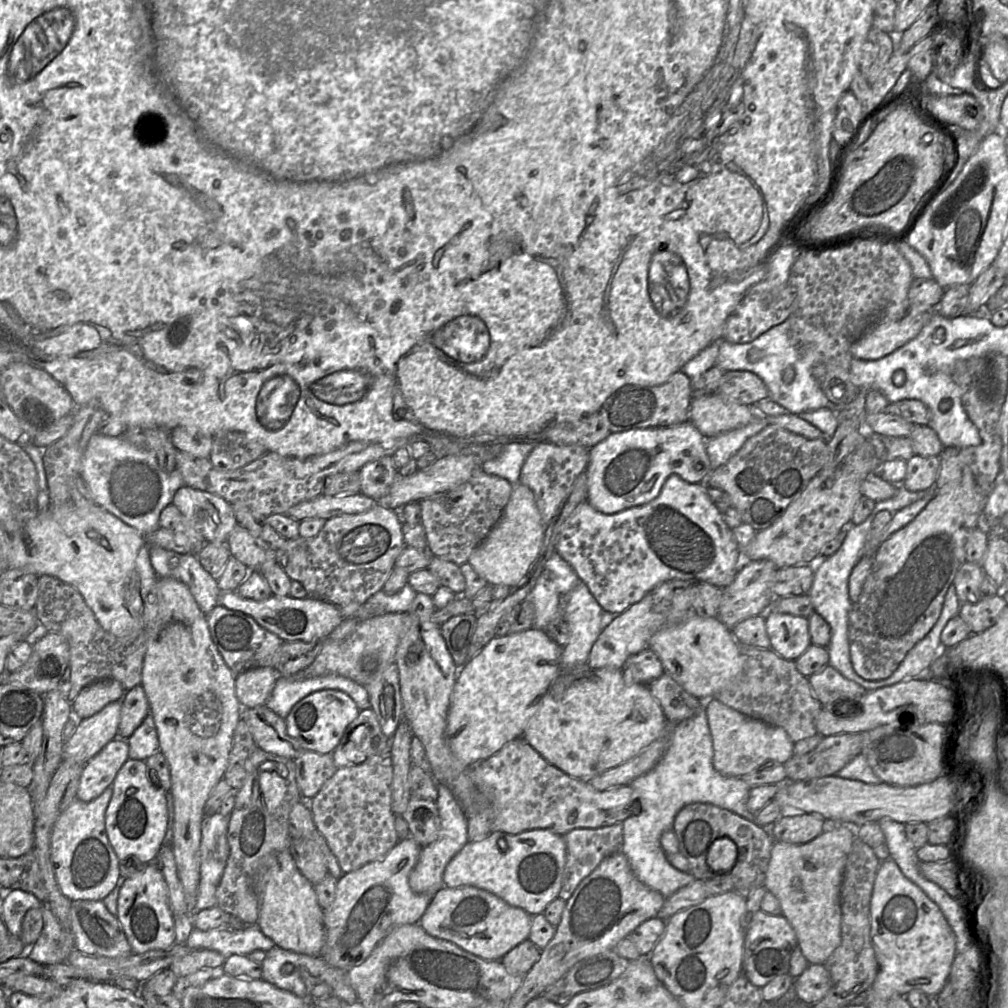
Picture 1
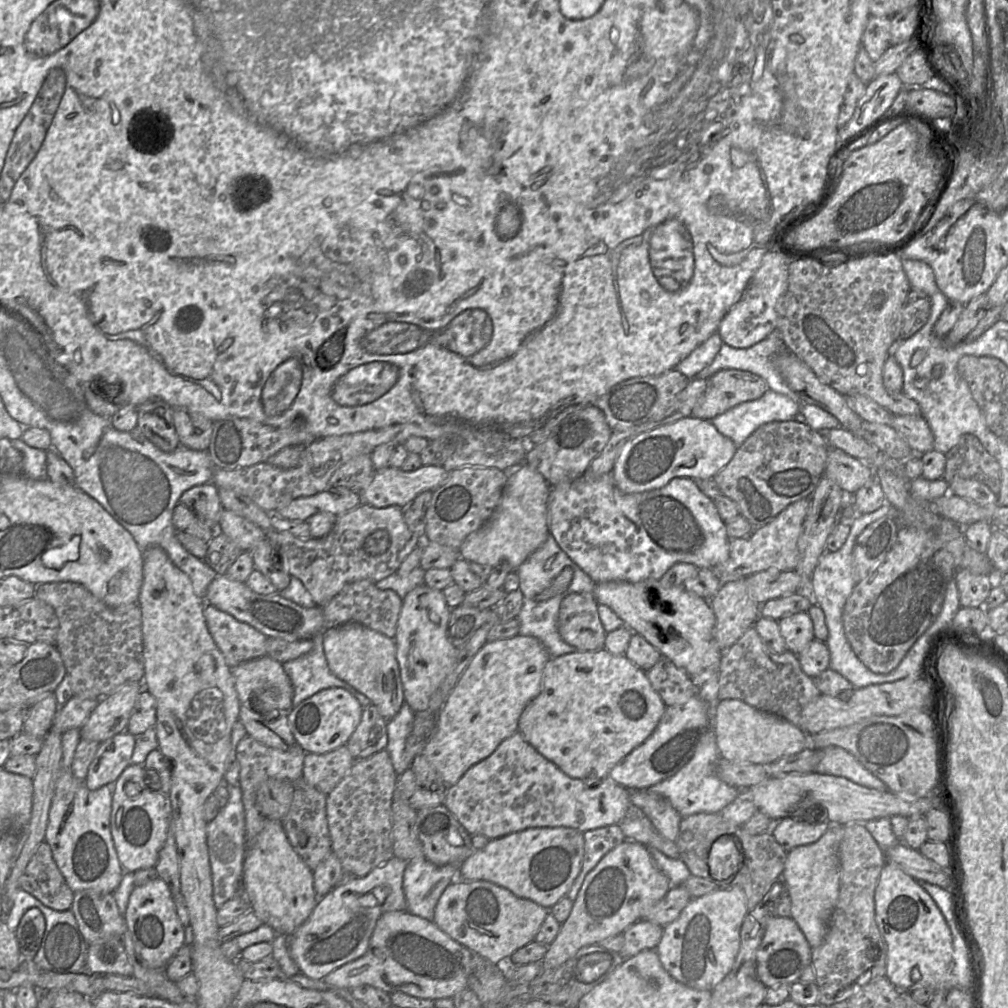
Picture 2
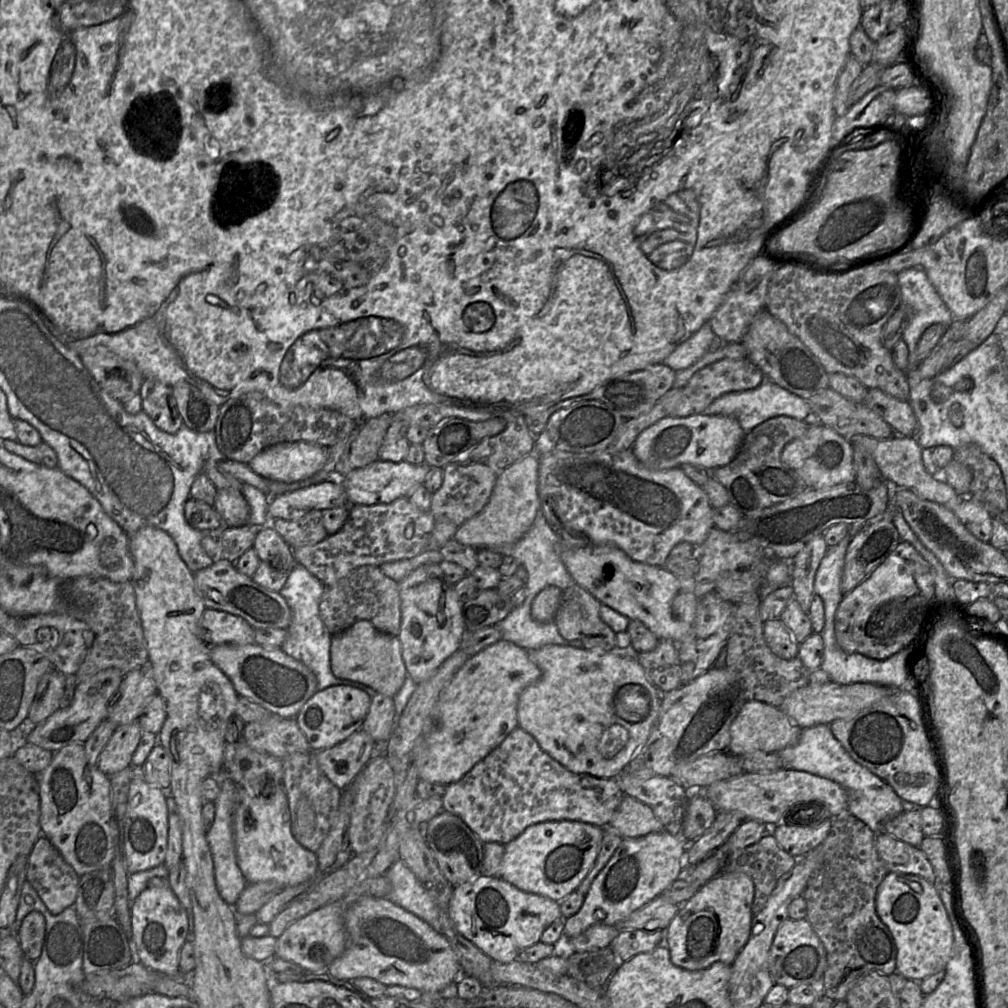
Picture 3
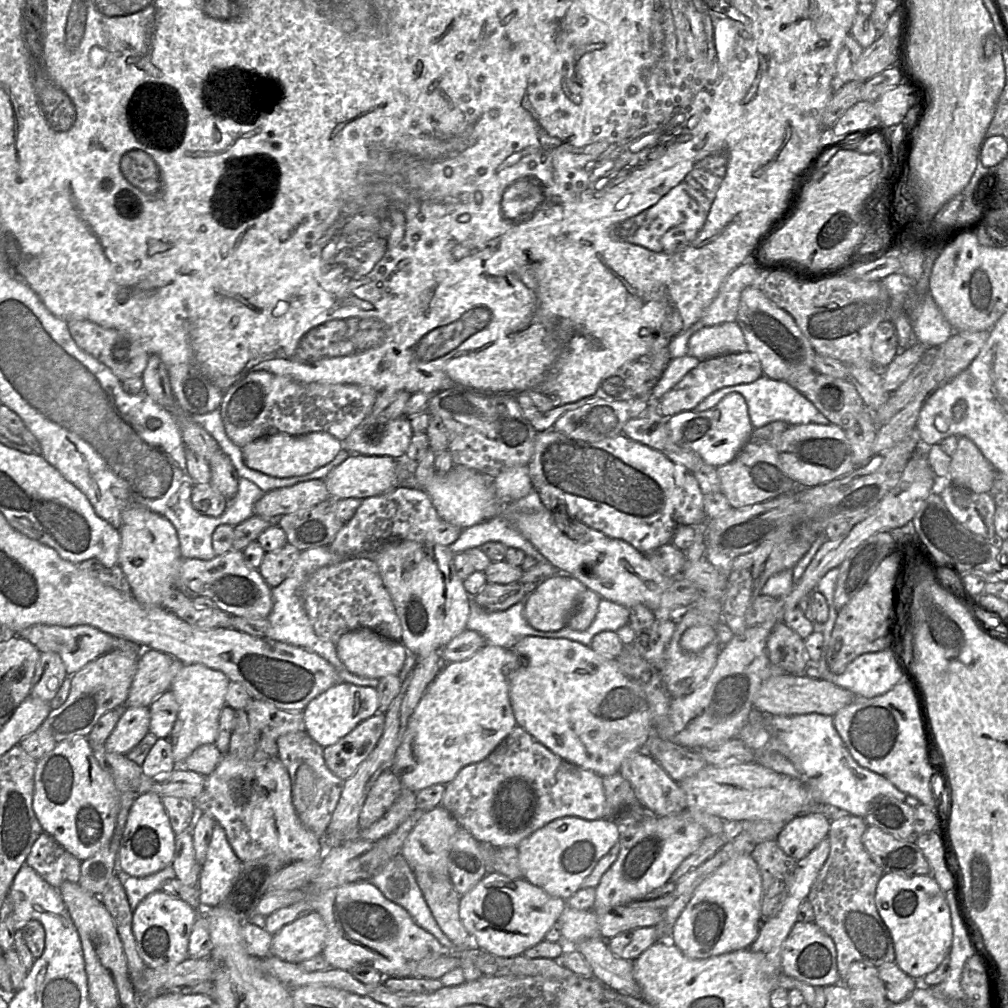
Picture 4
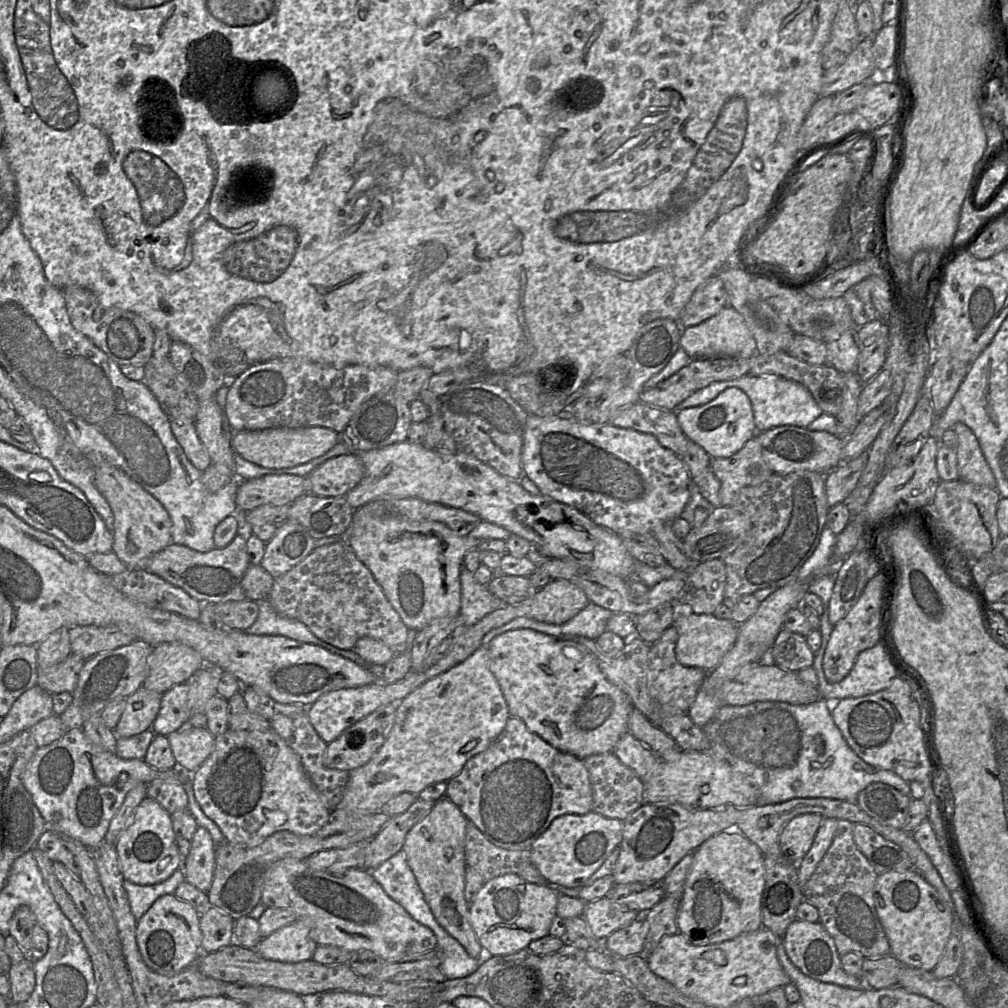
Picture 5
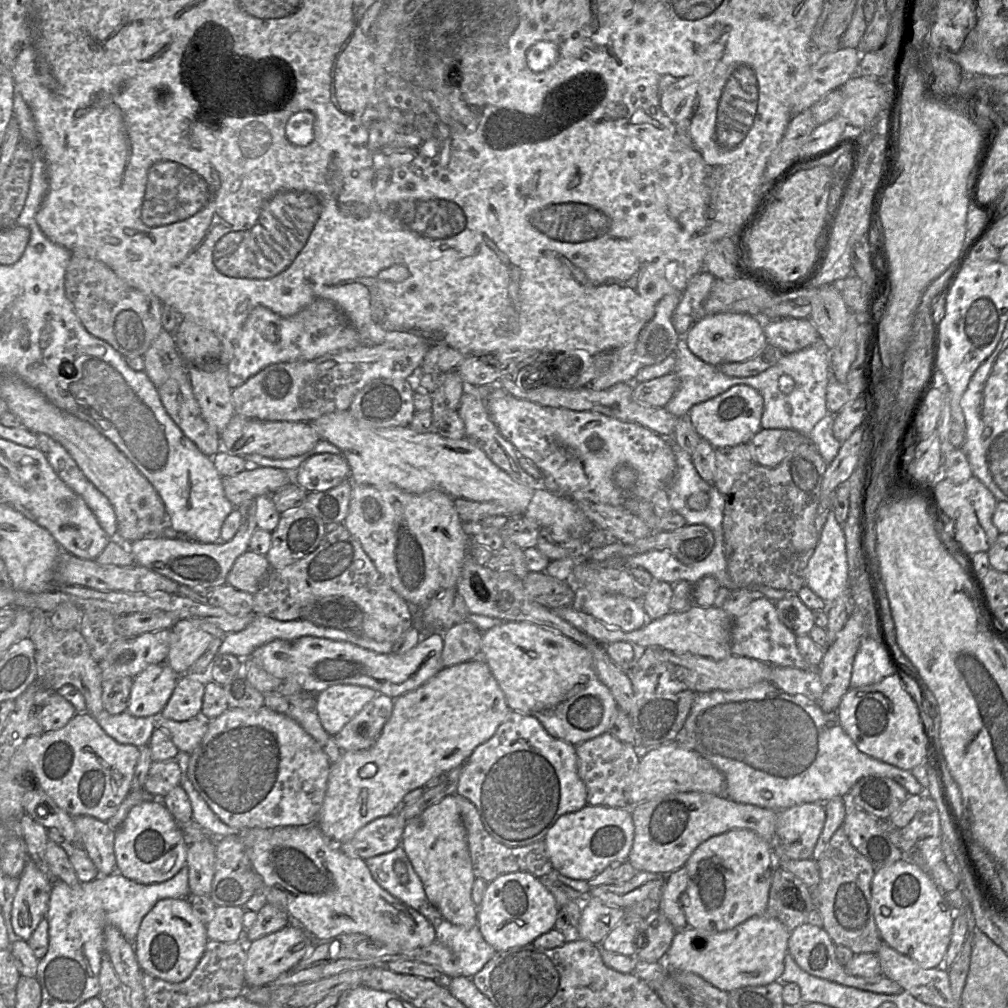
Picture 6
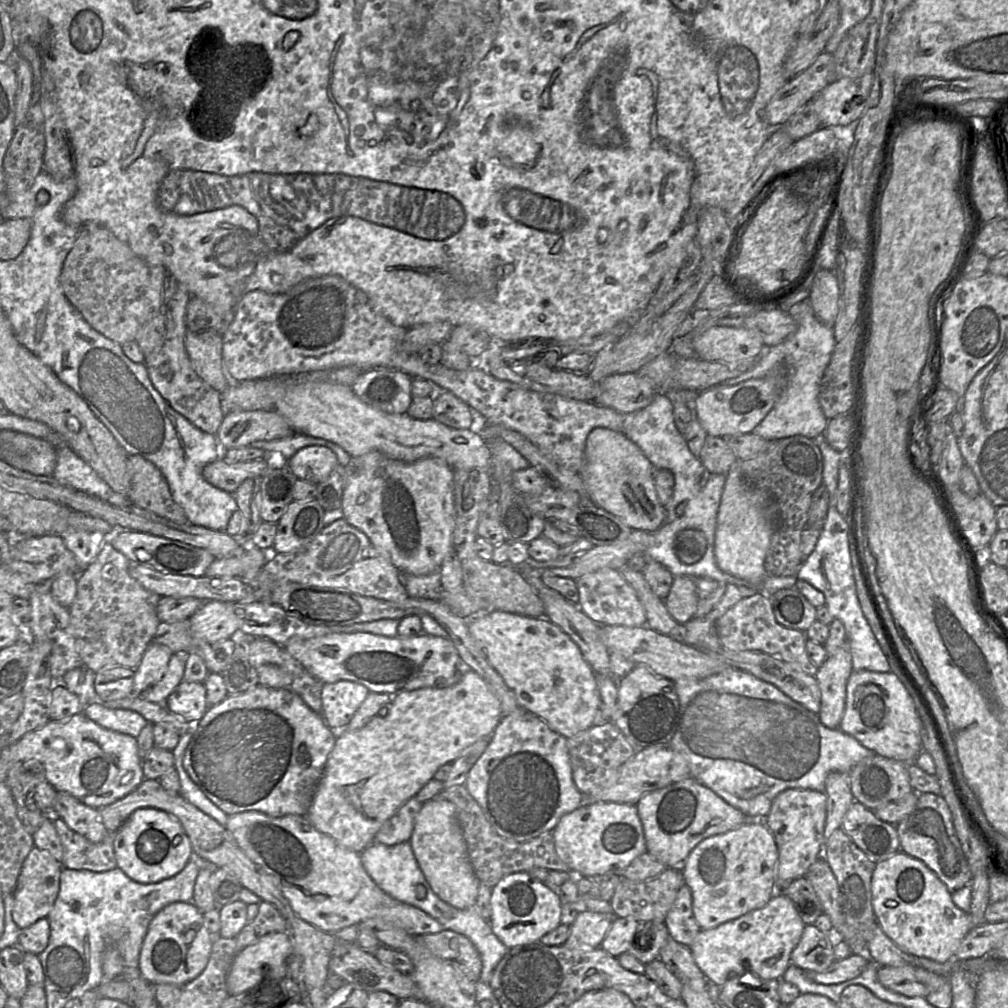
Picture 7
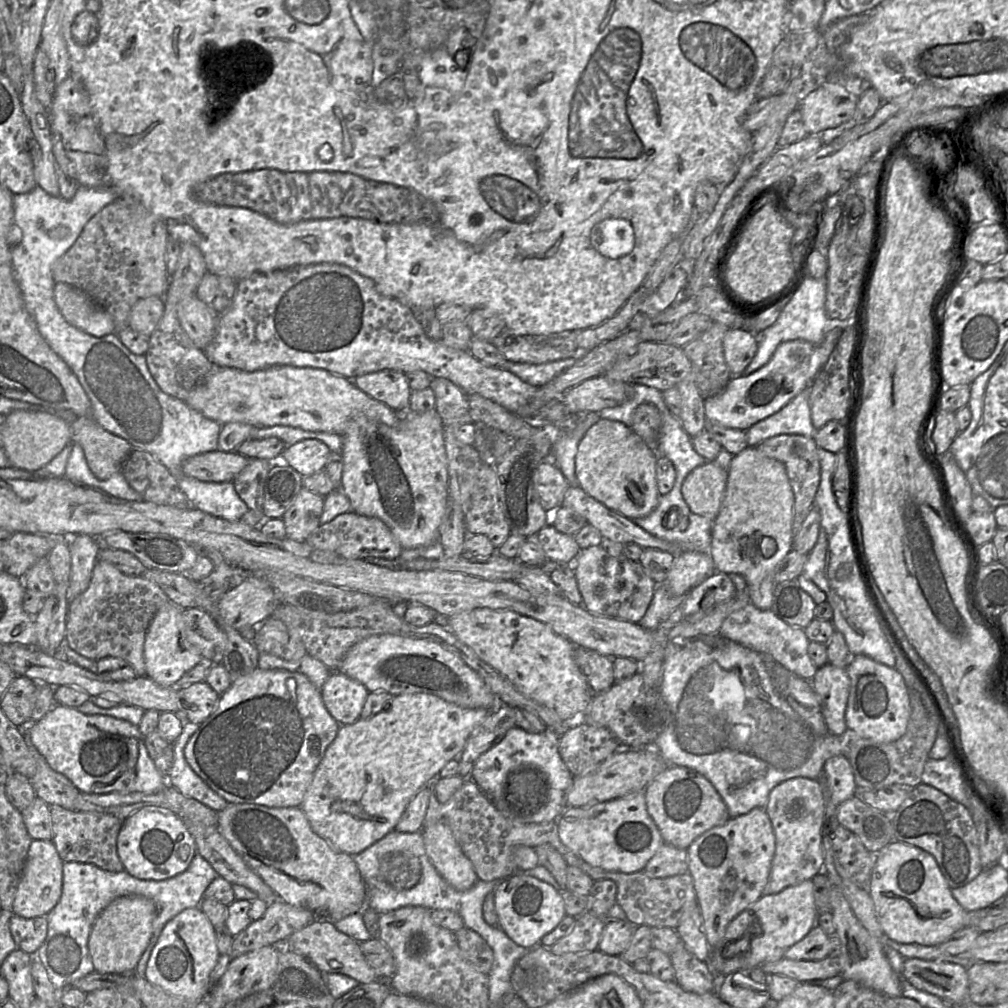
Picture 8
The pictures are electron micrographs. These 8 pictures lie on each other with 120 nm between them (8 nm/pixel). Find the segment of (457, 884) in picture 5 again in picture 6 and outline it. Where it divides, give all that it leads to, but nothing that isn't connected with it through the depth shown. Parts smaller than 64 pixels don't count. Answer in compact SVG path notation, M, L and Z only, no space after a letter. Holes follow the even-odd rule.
M454 795L444 797L406 823L400 844L422 881L430 903L450 923L471 929L477 925L477 907L471 899L475 880L467 834Z

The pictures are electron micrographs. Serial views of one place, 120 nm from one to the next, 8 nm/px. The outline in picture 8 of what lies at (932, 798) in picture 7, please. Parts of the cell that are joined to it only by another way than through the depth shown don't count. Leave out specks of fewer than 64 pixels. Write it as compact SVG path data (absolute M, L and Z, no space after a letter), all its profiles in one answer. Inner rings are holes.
M920 783L910 789L906 800L890 816L894 840L931 854L951 890L965 886L982 872L978 833L969 810L941 791Z

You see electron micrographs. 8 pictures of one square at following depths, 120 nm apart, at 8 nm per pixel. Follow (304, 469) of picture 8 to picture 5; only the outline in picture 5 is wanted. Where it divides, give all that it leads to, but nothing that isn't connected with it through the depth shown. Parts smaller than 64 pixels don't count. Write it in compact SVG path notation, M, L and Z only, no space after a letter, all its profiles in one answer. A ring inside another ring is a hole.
M348 453L330 458L307 476L308 490L321 497L345 496L364 475L359 455Z

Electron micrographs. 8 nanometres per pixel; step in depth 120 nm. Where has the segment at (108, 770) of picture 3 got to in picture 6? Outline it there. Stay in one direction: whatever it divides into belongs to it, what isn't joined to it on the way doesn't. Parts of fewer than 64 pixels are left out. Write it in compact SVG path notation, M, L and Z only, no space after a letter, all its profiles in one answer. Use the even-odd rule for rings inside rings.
M165 663L148 666L134 678L126 711L135 717L158 716L180 677Z

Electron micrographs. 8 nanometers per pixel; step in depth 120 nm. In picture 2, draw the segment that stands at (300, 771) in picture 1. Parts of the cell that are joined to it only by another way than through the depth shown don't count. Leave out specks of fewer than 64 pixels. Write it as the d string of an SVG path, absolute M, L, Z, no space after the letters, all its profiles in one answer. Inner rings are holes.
M348 747L324 753L306 753L303 765L304 781L328 795L345 777L355 762Z

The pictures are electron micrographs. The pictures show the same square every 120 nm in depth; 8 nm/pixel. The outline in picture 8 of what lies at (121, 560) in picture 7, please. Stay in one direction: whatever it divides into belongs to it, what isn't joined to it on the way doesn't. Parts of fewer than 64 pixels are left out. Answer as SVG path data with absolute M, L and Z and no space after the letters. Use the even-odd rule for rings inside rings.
M98 560L88 588L68 603L66 641L86 658L95 661L108 656L122 658L132 665L137 676L146 676L146 632L155 614L168 602L168 596L154 582L124 574L110 563Z

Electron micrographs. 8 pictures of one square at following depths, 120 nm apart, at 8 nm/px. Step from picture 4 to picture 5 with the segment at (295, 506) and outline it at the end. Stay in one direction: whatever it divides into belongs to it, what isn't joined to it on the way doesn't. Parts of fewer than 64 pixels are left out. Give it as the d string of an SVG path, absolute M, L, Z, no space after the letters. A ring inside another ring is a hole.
M281 474L241 481L236 492L238 511L246 513L262 505L290 505L309 493L306 477Z

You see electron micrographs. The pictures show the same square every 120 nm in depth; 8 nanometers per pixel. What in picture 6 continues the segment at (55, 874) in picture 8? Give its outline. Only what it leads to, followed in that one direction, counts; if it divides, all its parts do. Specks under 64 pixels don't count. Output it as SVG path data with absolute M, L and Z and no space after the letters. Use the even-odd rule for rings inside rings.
M28 860L19 876L19 884L12 902L11 926L18 939L28 941L39 922L45 918L53 882L38 869L32 860Z

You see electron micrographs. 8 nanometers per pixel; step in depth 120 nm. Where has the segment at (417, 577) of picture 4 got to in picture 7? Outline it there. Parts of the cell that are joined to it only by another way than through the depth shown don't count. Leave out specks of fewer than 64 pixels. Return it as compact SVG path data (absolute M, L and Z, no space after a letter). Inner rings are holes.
M372 450L358 457L351 457L345 471L346 482L341 507L343 518L361 530L376 548L387 552L400 573L427 576L440 571L444 561L454 551L454 479L448 464L436 457L407 463Z

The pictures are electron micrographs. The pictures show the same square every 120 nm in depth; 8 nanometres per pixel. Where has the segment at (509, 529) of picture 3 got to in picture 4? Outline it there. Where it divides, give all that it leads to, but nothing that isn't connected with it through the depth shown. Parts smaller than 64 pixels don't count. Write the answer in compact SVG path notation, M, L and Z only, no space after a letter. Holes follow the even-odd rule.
M523 465L503 471L493 479L493 487L498 500L504 504L526 497L533 490L529 466Z

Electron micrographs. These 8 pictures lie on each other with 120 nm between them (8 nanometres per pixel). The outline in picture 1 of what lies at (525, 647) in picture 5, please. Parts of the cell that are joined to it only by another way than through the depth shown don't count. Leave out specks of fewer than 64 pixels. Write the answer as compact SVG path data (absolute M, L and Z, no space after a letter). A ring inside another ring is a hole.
M584 663L568 670L561 669L539 709L527 722L523 738L551 765L571 777L588 780L638 755L665 731L668 724L648 685L626 680L622 669L593 668Z

